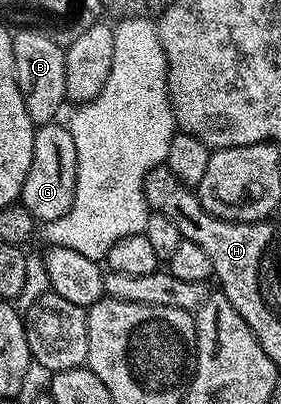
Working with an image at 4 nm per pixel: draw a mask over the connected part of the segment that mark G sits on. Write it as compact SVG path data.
M62 122L45 123L35 128L33 161L23 182L19 199L40 224L46 225L65 217L73 205L77 185L77 145L73 145L70 126Z

